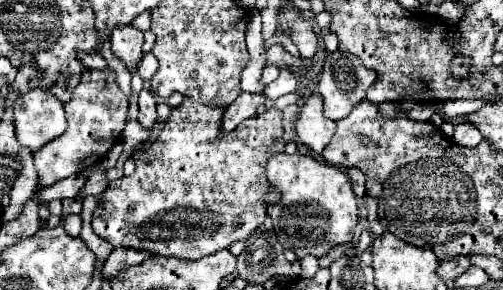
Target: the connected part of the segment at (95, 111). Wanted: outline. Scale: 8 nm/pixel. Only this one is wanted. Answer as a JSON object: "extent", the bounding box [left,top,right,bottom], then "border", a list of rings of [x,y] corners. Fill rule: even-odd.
{"extent":[33,67,127,185],"border":[[[109,67],[105,71],[85,69],[79,85],[73,91],[71,101],[65,103],[67,131],[33,153],[35,169],[39,173],[39,185],[53,185],[65,177],[71,177],[101,163],[101,159],[119,141],[123,133],[127,121],[127,107],[127,95],[123,95],[117,87],[115,75]]]}

